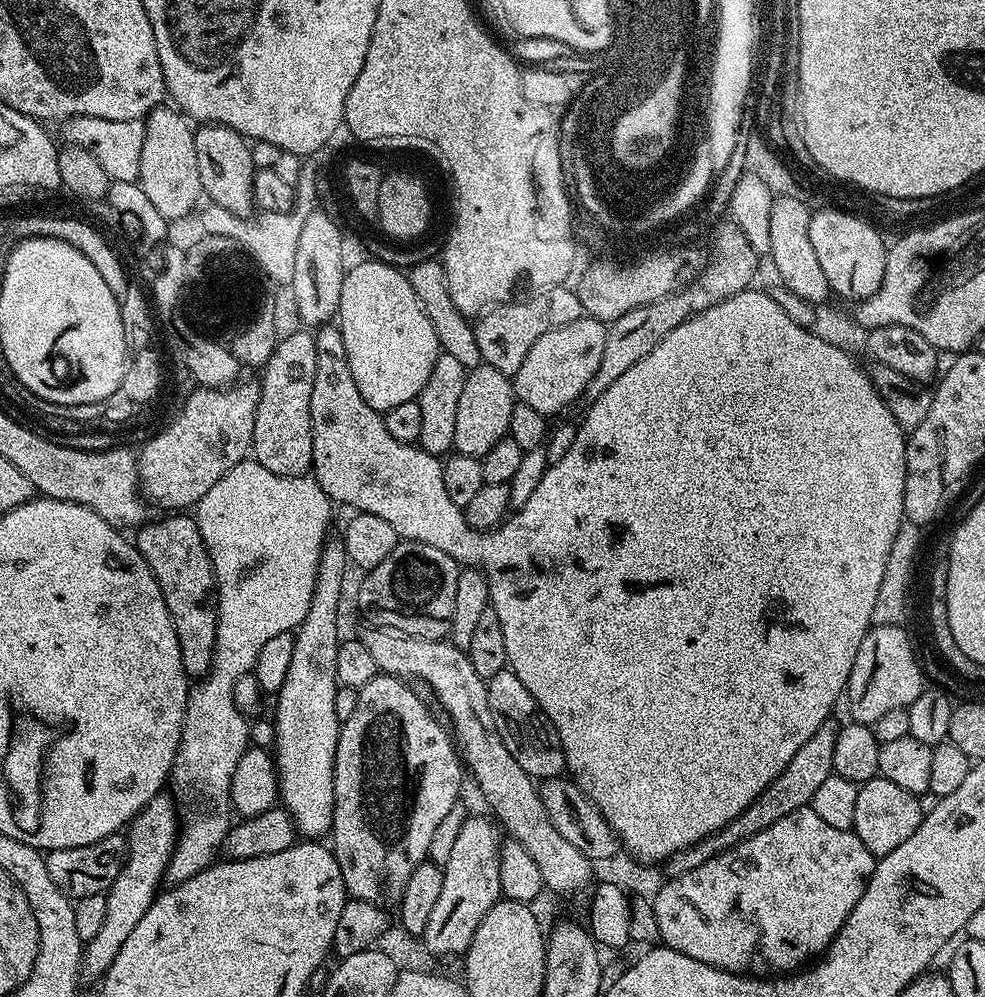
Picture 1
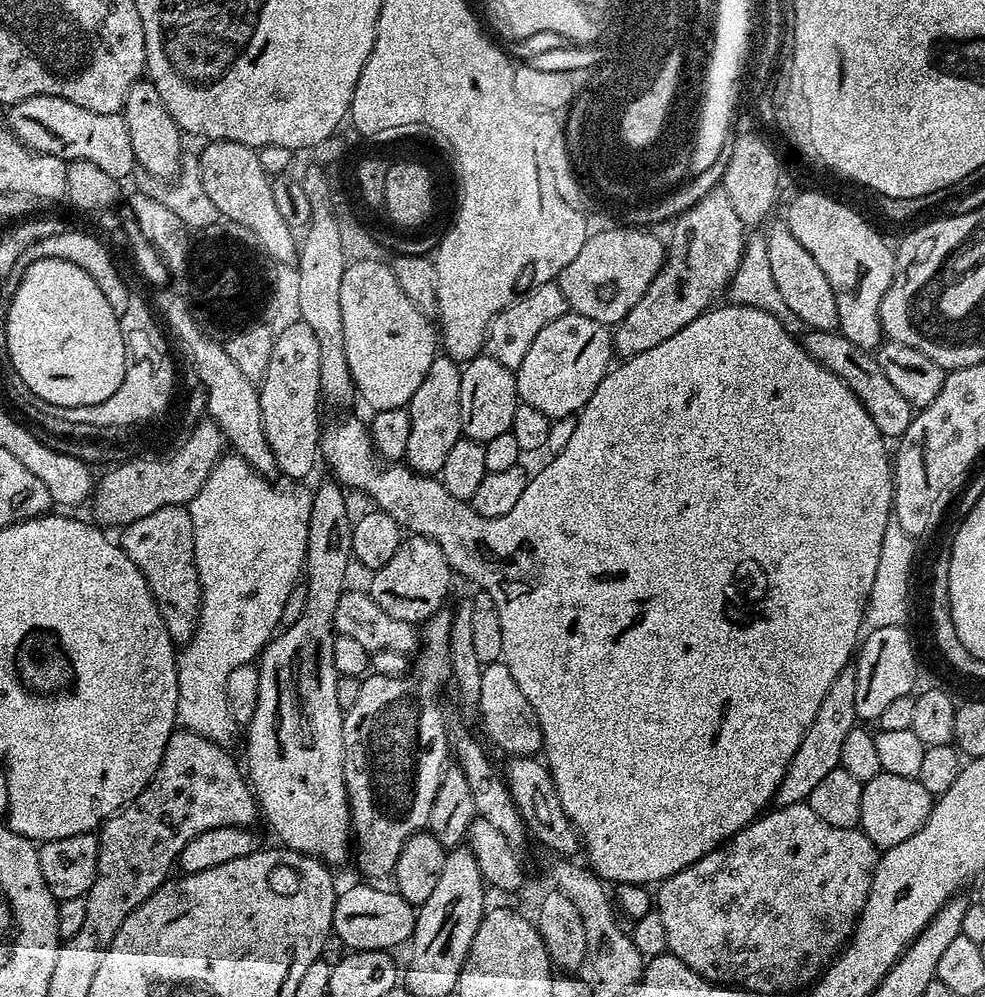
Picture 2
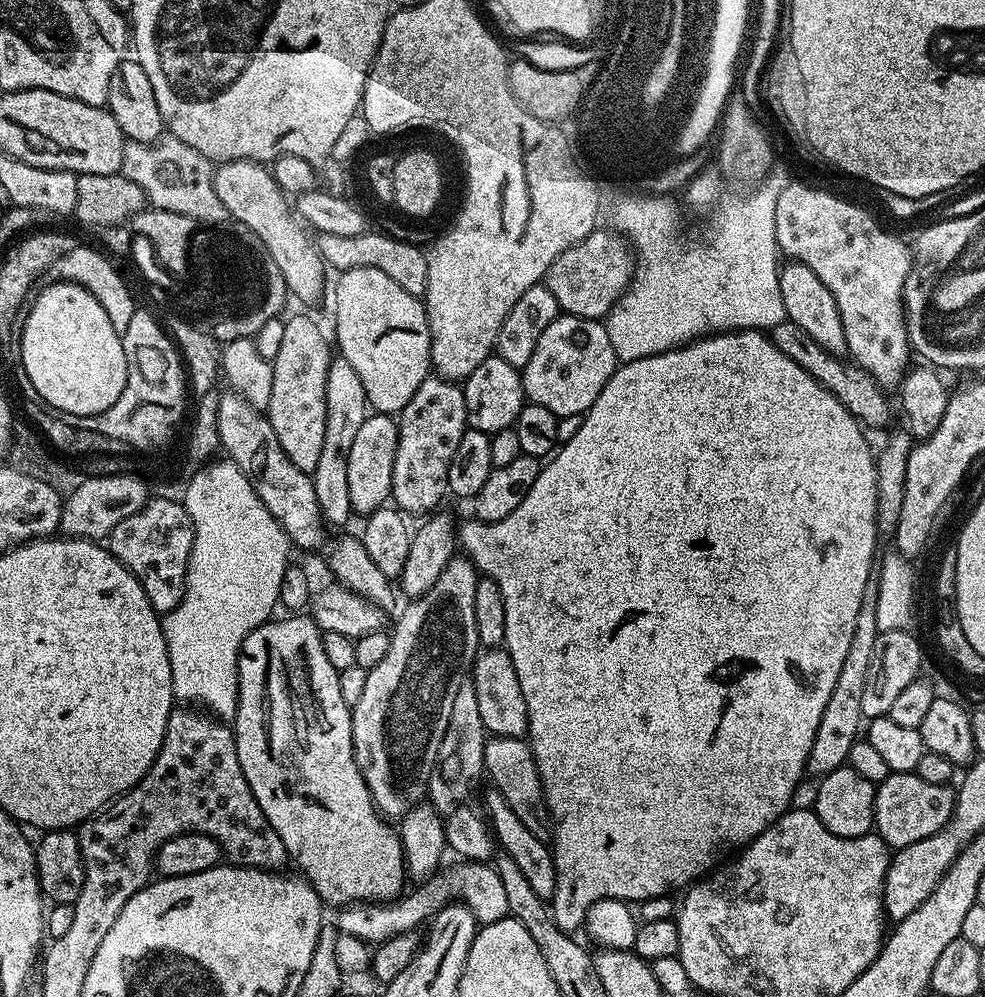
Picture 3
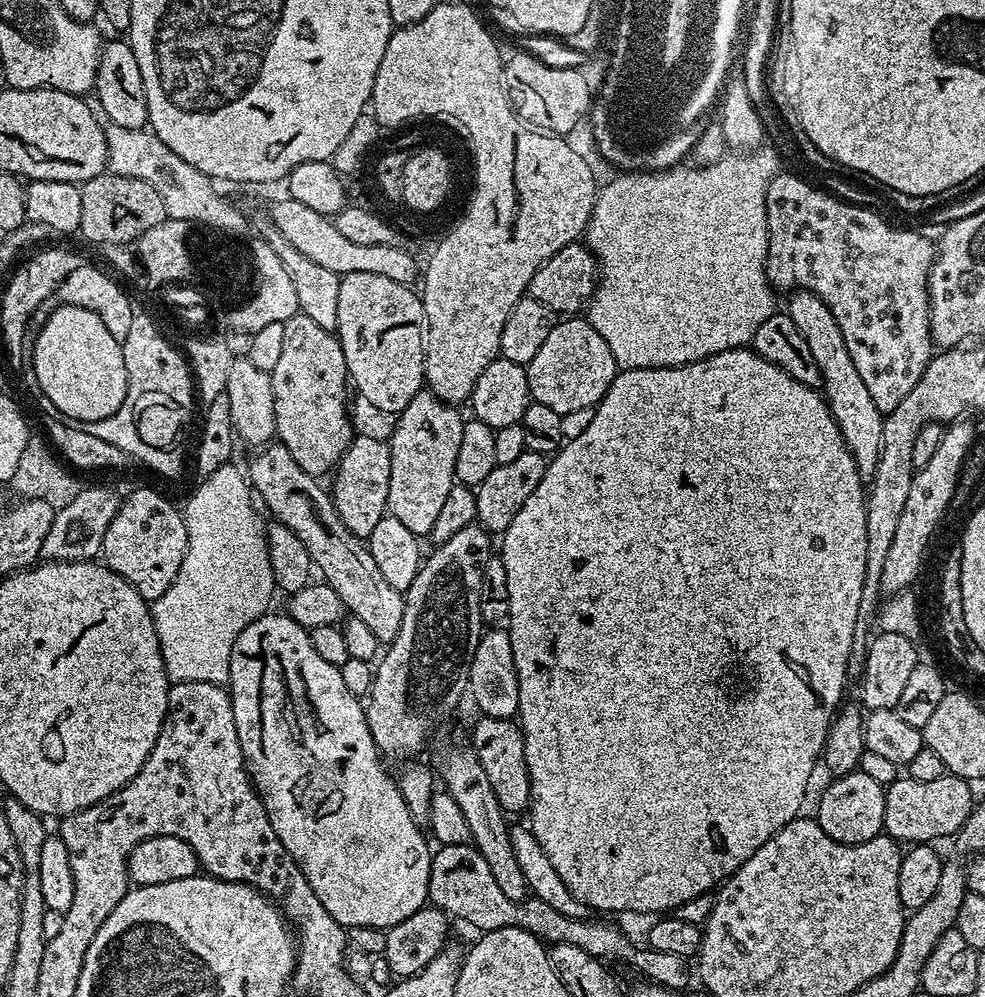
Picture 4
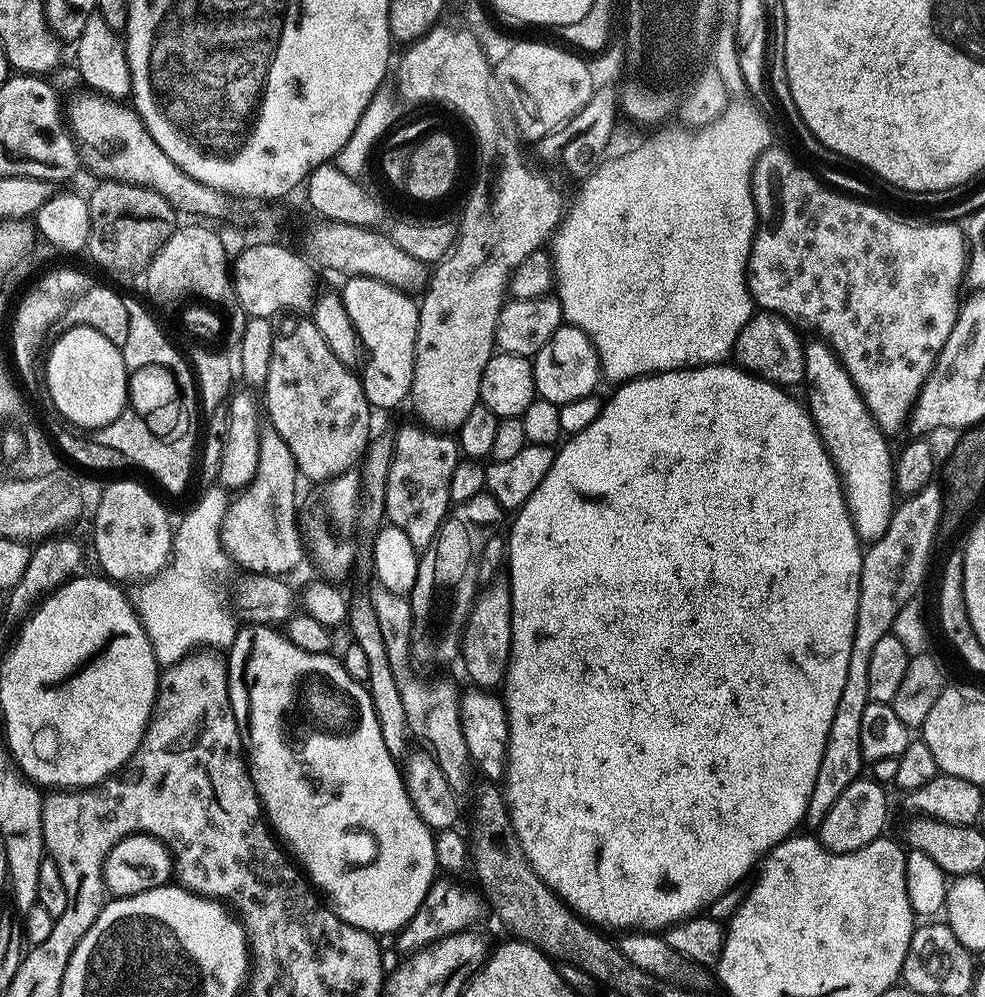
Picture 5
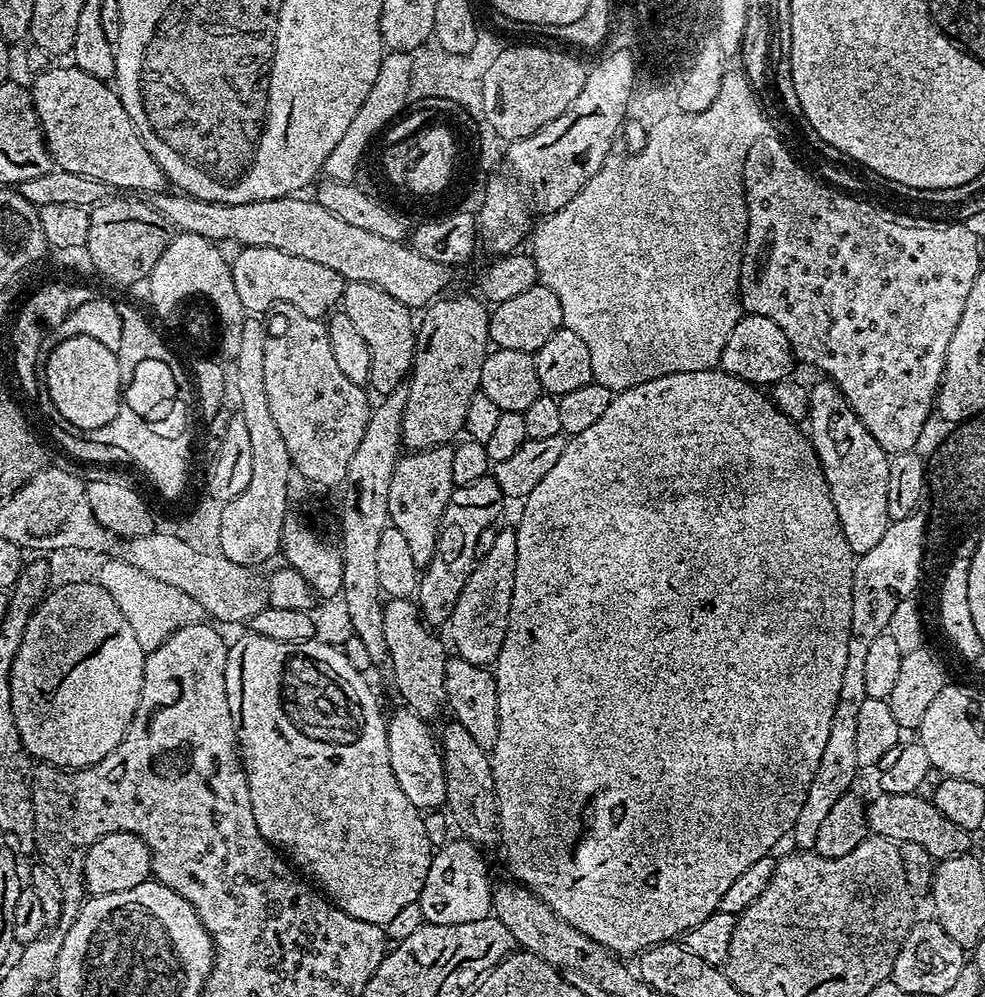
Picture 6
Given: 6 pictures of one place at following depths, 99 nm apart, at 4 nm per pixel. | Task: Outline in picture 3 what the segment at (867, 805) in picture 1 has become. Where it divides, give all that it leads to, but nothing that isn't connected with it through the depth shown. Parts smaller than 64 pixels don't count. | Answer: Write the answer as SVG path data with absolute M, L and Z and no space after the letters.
M889 772L887 778L876 785L874 832L884 839L889 849L905 848L938 834L948 825L955 808L956 793L949 785L922 782L915 772Z

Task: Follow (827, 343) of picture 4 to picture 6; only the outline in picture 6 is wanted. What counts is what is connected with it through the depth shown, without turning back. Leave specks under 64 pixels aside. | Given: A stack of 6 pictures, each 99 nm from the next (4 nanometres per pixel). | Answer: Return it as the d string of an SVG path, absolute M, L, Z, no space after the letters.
M820 378L816 385L811 385L808 394L806 428L810 433L816 456L820 460L820 469L823 470L828 483L830 498L834 498L834 506L838 510L838 522L842 526L842 534L846 534L846 546L850 546L853 557L859 558L882 539L882 534L886 534L890 523L888 499L890 498L892 461L889 453L882 450L878 438L874 438L874 434L870 434L870 430L866 430L866 426L860 421L858 414L854 414L854 410L848 405L839 388L827 378Z

